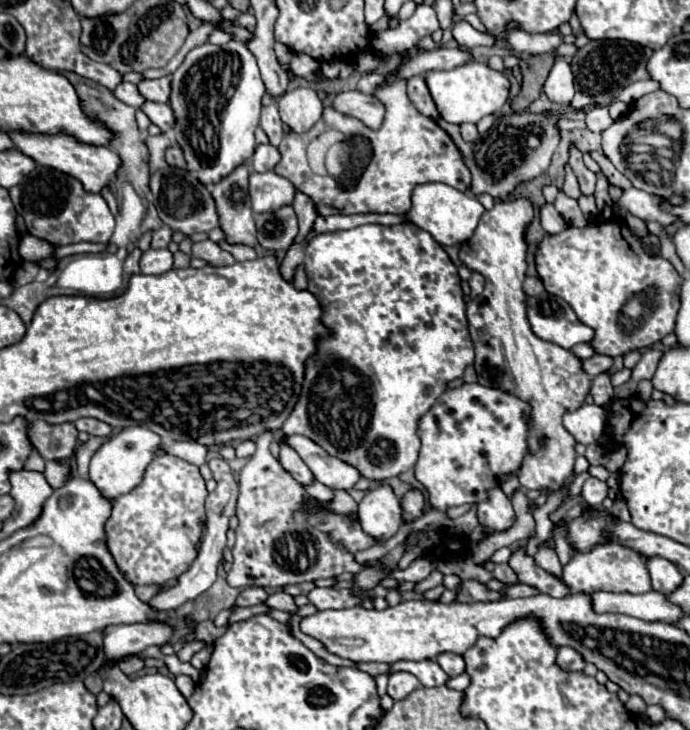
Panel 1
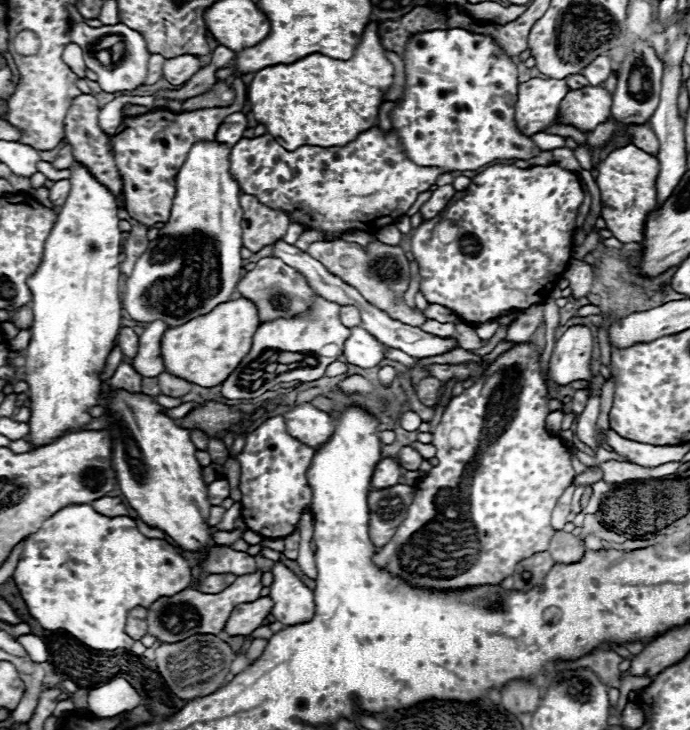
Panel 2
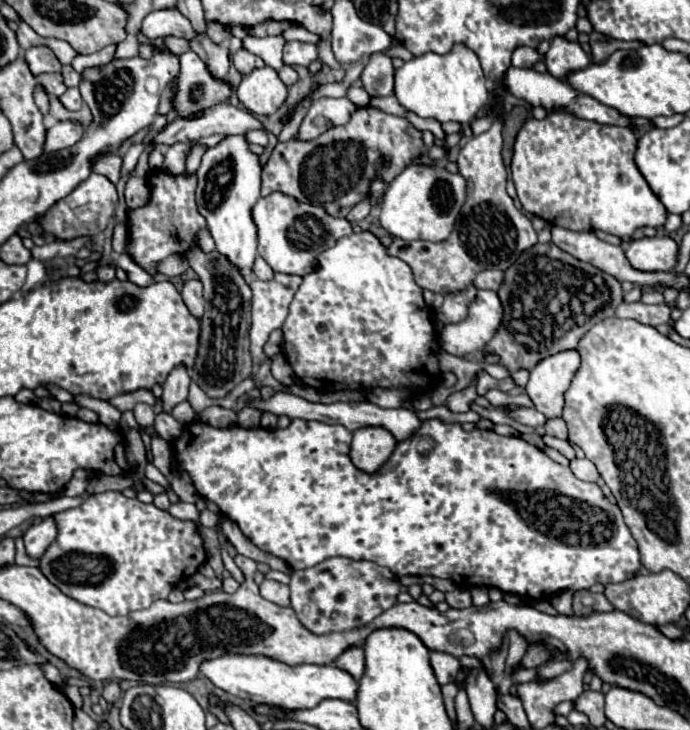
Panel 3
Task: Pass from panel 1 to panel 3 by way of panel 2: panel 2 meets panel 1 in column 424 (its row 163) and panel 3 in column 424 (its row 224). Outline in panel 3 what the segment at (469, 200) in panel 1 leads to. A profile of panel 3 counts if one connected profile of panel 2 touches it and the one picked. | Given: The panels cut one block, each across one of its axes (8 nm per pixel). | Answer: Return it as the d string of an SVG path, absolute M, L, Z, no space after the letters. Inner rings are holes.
M430 164L406 166L390 184L380 202L380 224L402 240L446 240L454 228L460 208L466 200L466 180L446 168Z

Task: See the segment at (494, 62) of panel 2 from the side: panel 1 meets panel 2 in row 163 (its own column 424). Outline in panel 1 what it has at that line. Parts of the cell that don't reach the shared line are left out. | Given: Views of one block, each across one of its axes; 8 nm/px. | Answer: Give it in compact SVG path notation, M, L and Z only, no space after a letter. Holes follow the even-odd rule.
M464 382L460 388L448 388L418 422L422 448L414 466L414 476L422 484L430 506L434 510L448 512L456 506L480 504L486 500L486 492L490 492L490 488L498 488L512 474L518 476L522 460L530 454L530 428L530 404L526 404L526 400L518 400L512 392L482 386L478 382Z

